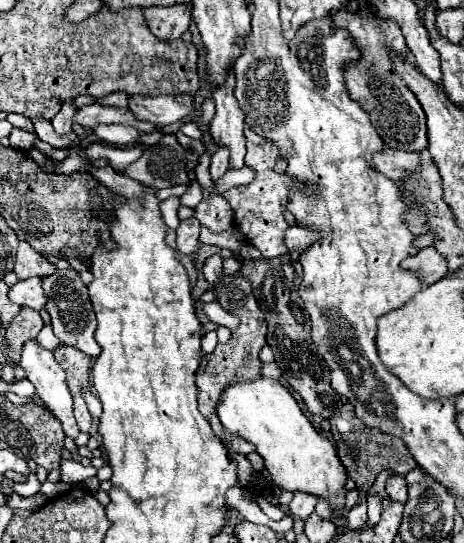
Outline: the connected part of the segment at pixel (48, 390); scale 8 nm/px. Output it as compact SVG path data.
M30 340L24 344L20 366L26 370L26 378L34 384L42 404L62 422L64 434L76 440L80 430L72 414L72 396L66 386L66 374L56 366L52 352Z

